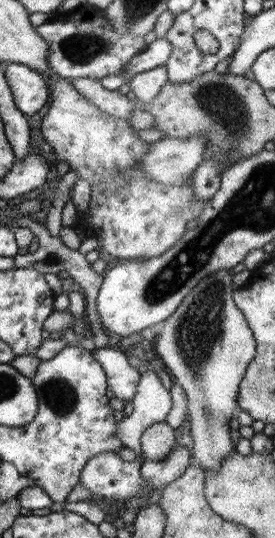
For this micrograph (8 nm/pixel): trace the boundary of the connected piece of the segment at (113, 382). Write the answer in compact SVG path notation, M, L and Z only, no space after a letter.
M102 348L94 350L94 360L97 360L107 376L107 388L112 396L116 396L130 408L130 402L135 395L141 374L128 363L124 352Z

